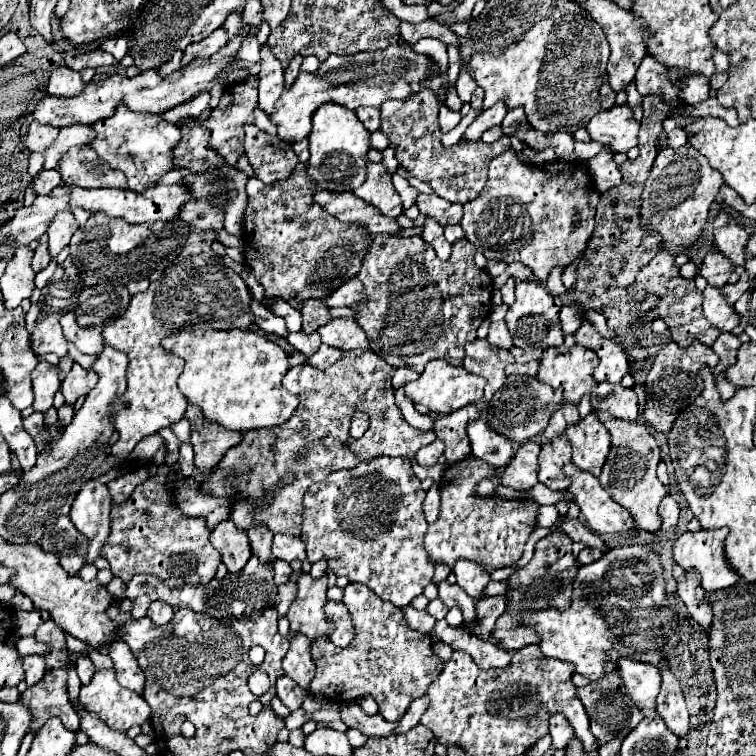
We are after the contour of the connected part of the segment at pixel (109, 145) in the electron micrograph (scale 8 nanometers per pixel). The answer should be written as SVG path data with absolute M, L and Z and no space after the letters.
M118 104L114 116L98 120L90 126L96 132L96 138L90 142L90 146L96 150L100 160L110 164L110 168L126 174L130 190L142 192L144 188L154 186L164 172L172 170L170 150L180 142L182 136L176 124L168 124L162 114L132 112L126 104Z

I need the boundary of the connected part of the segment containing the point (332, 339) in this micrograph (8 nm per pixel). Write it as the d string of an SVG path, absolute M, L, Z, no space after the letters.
M334 318L326 326L318 328L322 342L340 350L354 350L354 348L368 348L366 332L352 320L352 318Z

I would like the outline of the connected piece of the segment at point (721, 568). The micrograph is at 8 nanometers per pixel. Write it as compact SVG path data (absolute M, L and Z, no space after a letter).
M714 528L714 530L698 530L698 532L684 532L676 540L672 540L672 556L682 568L696 568L702 576L704 590L724 590L730 588L740 580L738 572L732 572L724 556L724 540L728 536L728 528Z

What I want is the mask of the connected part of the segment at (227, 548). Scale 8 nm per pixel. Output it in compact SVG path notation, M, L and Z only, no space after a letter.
M224 520L210 532L210 544L220 552L222 562L226 564L228 572L240 572L242 566L248 562L250 548L246 544L246 532L234 528L232 522Z

